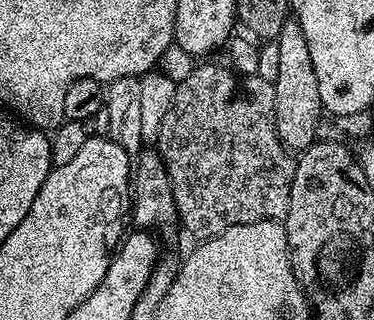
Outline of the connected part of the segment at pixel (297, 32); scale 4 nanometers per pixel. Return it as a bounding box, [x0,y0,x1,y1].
[273,20,324,152]

